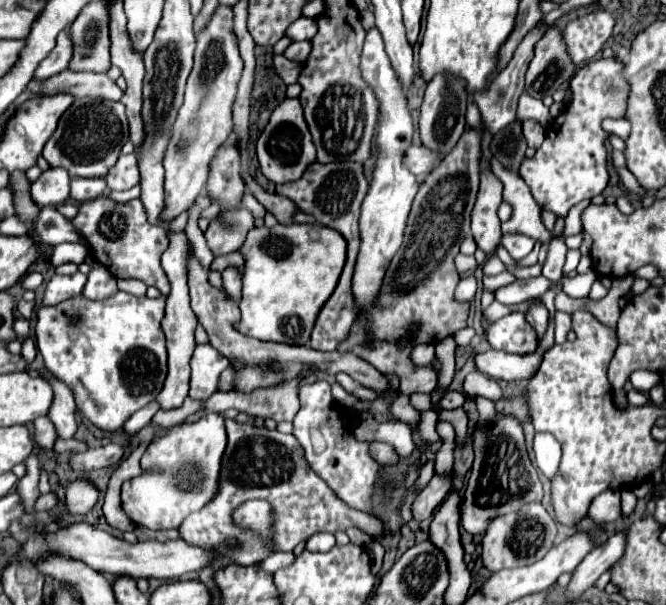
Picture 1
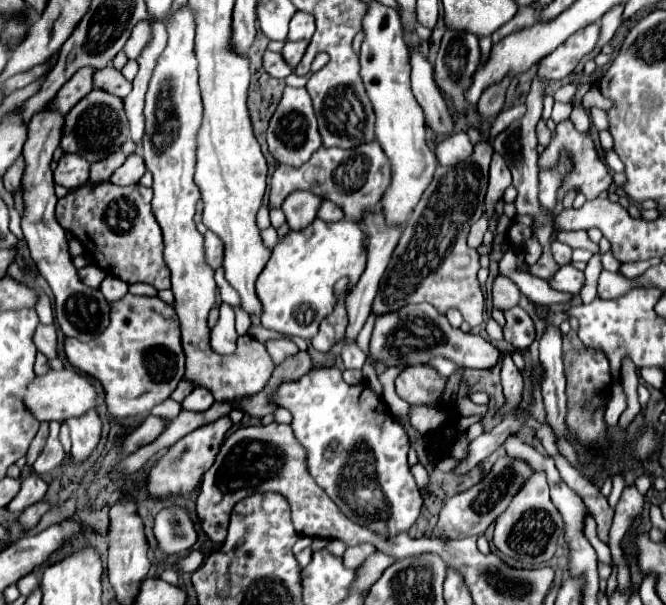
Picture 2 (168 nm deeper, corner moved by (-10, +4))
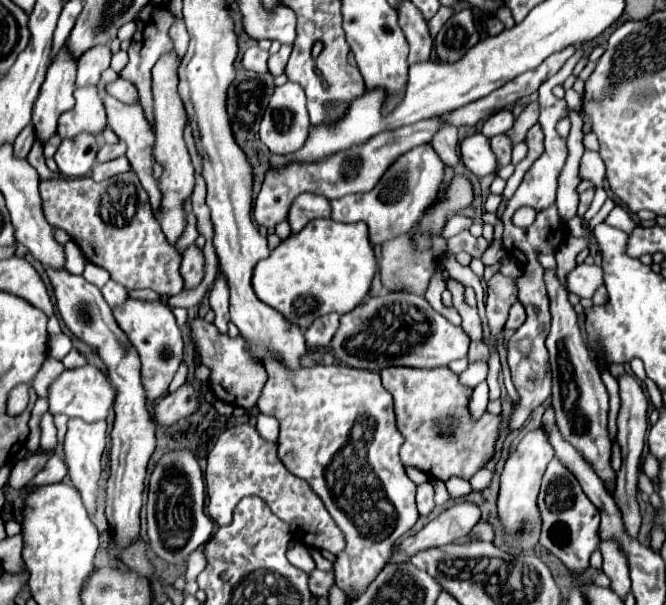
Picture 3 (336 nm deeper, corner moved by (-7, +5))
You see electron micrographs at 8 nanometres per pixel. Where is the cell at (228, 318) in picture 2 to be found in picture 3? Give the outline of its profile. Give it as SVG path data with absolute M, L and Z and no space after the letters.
M218 272L216 280L212 284L210 308L216 312L214 324L218 326L218 330L222 334L228 332L228 322L230 322L230 314L228 314L228 284L226 284L226 276L222 272Z

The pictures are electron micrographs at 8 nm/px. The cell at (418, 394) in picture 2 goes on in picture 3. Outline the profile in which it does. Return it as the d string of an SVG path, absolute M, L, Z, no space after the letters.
M388 366L381 370L380 376L382 386L392 394L396 428L404 436L400 448L400 460L404 466L414 466L446 482L452 476L470 480L492 460L500 438L502 416L484 412L474 420L468 408L472 388L462 386L458 374L448 366L436 370Z

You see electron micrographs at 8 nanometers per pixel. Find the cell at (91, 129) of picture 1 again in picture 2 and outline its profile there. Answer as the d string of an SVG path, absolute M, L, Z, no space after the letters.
M93 89L65 115L61 149L63 153L75 153L87 159L89 163L95 163L111 155L115 147L121 147L127 139L129 139L127 137L127 117L123 113L123 101L111 93Z

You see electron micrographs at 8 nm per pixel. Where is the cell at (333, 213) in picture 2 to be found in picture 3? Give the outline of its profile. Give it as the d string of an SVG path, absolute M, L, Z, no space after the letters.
M420 144L392 162L388 172L378 180L372 192L350 194L332 200L332 220L341 223L366 222L372 244L384 244L386 240L410 232L420 216L438 200L440 186L444 182L444 164L430 144Z

